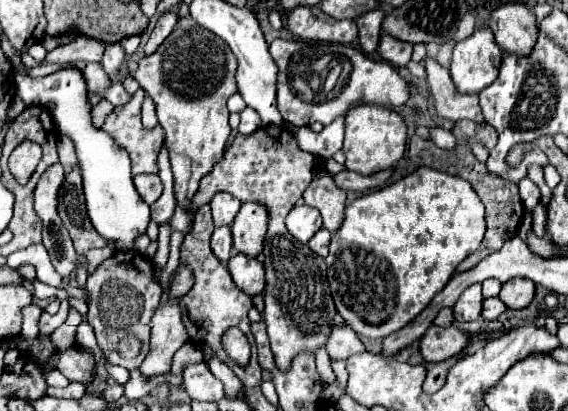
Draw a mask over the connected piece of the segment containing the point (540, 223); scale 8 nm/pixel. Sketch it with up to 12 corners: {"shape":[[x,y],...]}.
{"shape":[[542,202],[532,212],[532,228],[538,238],[552,242],[546,232],[546,208]]}

